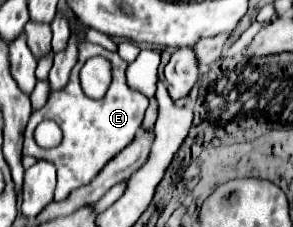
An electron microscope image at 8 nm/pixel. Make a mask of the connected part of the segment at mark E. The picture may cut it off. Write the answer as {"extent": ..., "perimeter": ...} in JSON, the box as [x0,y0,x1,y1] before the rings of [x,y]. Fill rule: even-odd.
{"extent":[23,42,149,200],"perimeter":[[[81,42],[79,60],[77,60],[75,68],[71,70],[71,78],[69,78],[67,86],[51,92],[47,96],[45,106],[31,114],[29,124],[25,128],[23,154],[35,156],[39,160],[49,160],[57,168],[55,200],[65,200],[71,190],[75,190],[83,184],[89,184],[93,180],[93,176],[97,176],[99,170],[135,138],[135,132],[139,130],[145,110],[149,106],[149,98],[145,94],[129,88],[125,70],[127,70],[127,62],[121,60],[121,56],[117,56],[117,52],[111,52],[97,44]],[[93,56],[105,56],[113,64],[113,82],[103,100],[91,100],[89,96],[83,94],[83,90],[79,86],[79,70]],[[43,120],[55,120],[59,124],[59,128],[63,130],[63,142],[57,148],[51,148],[47,152],[43,152],[43,148],[39,148],[33,140],[33,130]]]}

